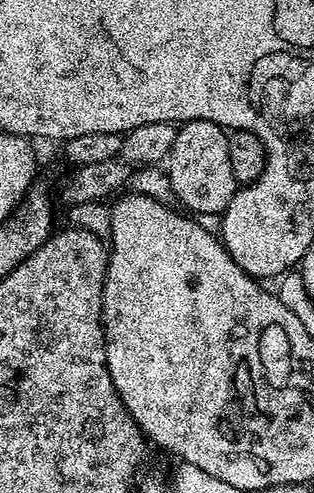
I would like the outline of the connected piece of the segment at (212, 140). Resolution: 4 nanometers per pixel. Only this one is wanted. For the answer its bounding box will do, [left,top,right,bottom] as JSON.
[164,120,240,214]

